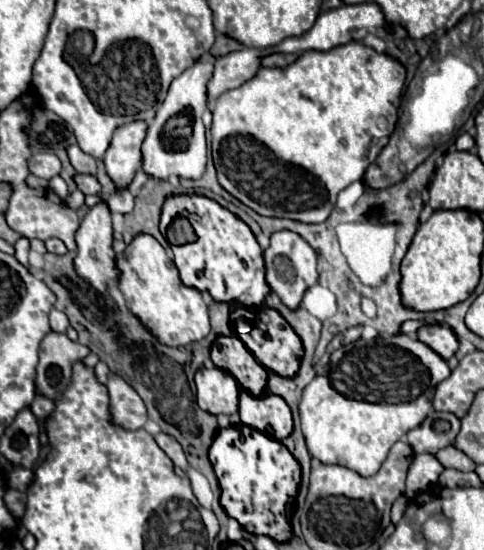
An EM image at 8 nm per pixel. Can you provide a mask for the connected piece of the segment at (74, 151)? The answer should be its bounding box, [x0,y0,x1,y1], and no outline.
[67,145,97,175]

